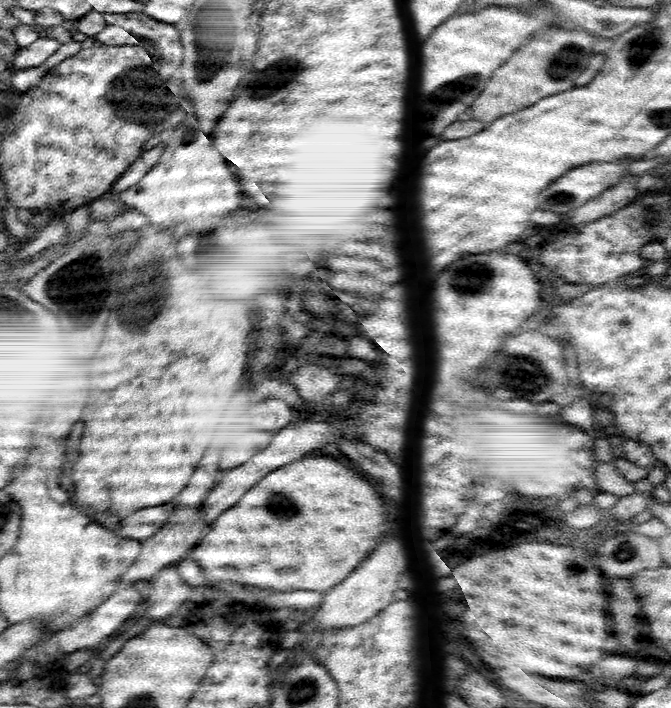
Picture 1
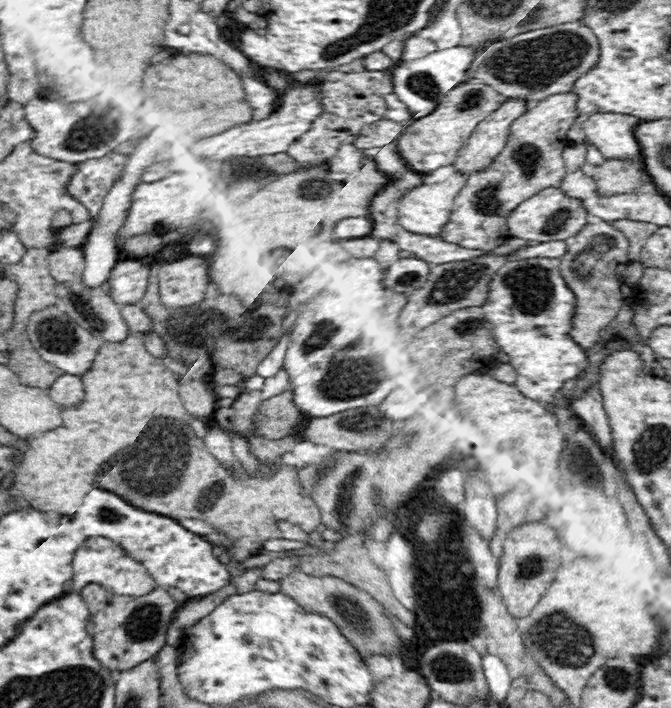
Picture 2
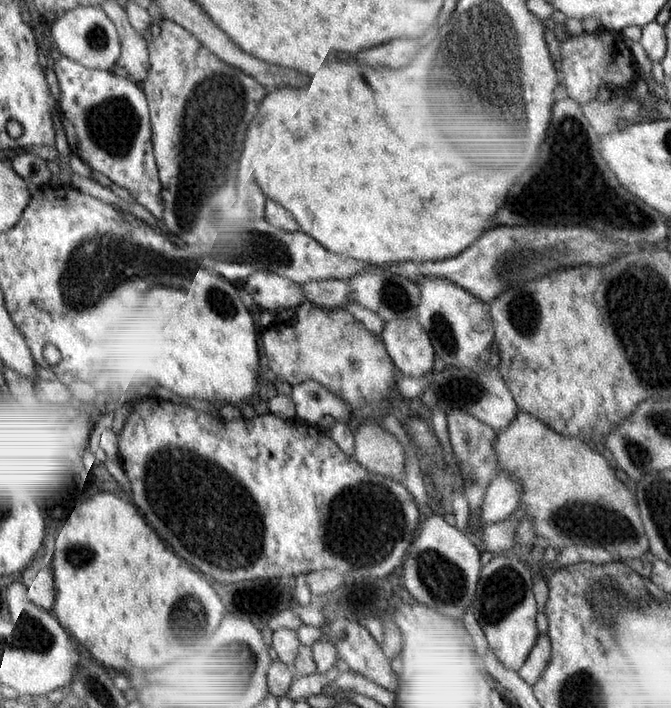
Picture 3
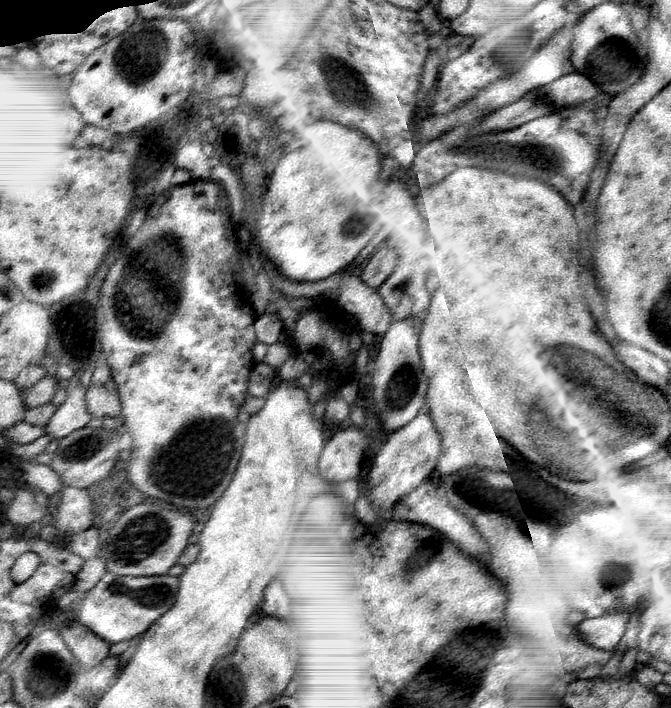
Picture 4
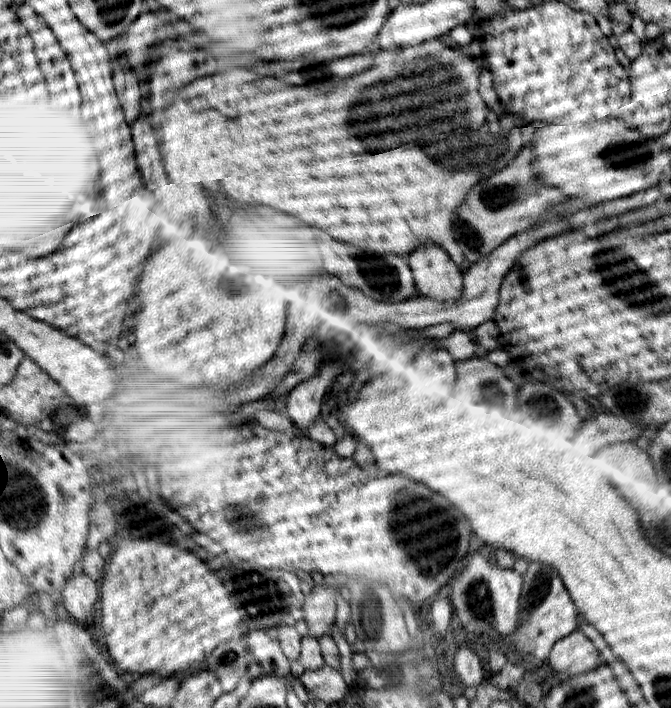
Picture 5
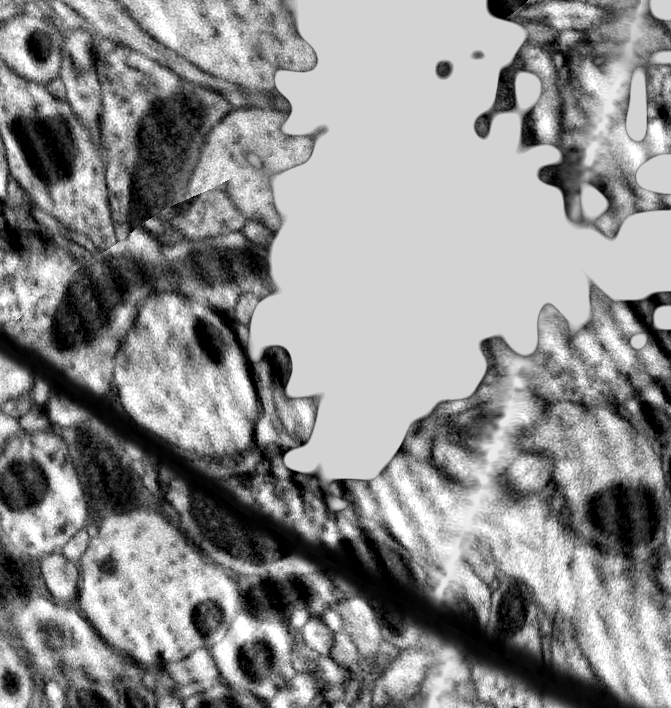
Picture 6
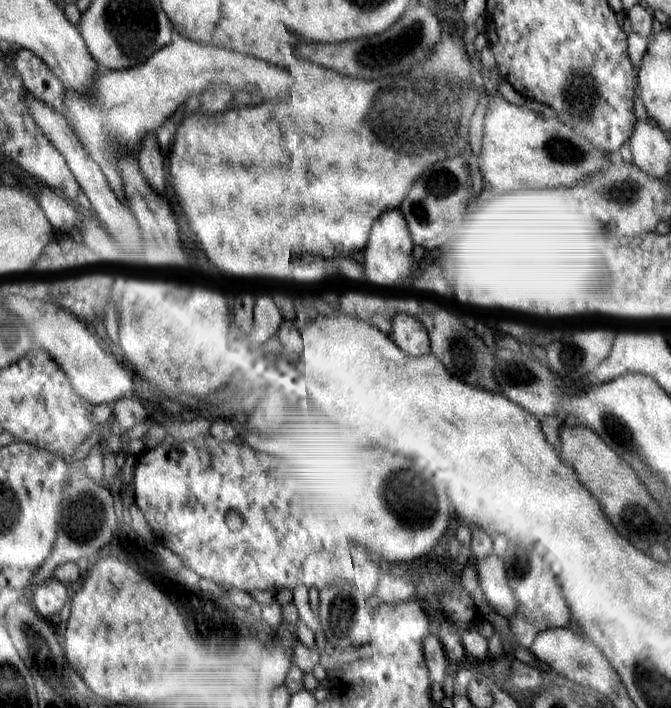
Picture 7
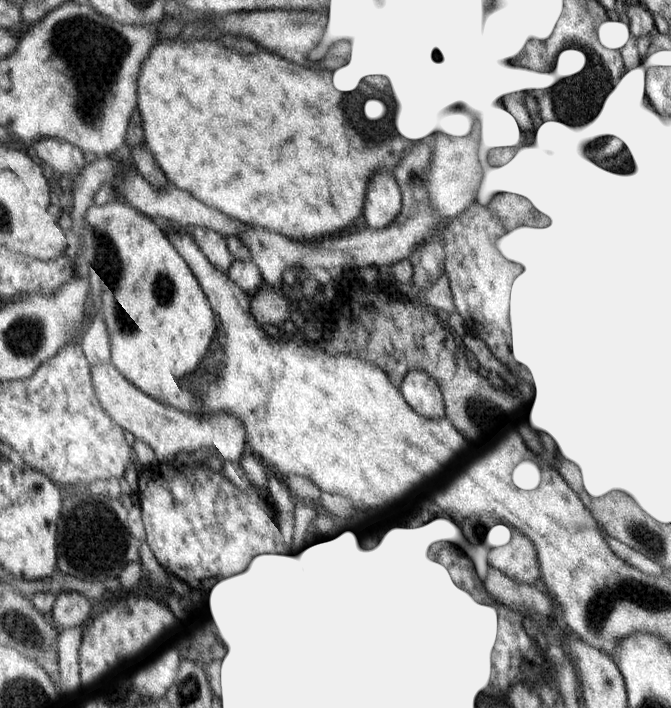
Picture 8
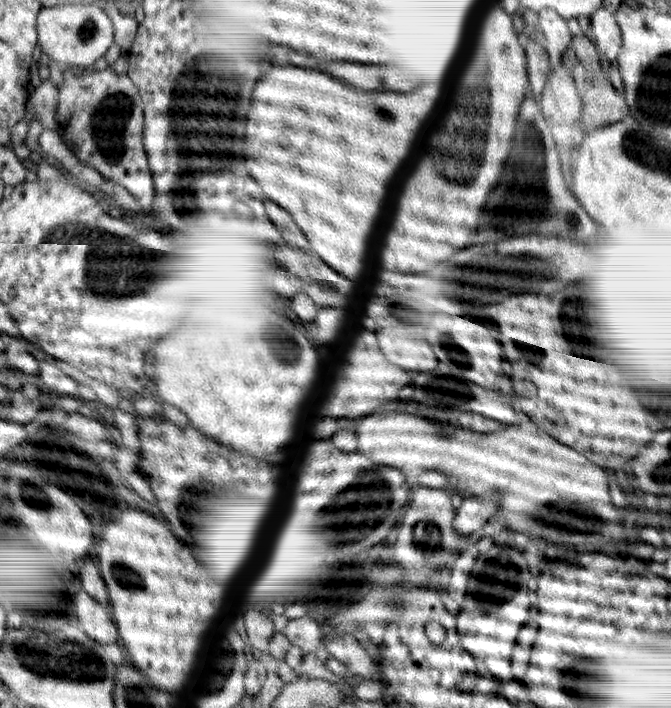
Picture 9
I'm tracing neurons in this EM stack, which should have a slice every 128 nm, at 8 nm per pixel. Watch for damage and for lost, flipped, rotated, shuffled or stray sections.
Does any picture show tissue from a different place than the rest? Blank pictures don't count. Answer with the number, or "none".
2

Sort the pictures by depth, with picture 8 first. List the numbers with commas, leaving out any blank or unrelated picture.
8, 1, 7, 5, 4, 6, 3, 9

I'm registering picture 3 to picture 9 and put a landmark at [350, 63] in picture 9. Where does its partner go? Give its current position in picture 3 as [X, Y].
[352, 50]

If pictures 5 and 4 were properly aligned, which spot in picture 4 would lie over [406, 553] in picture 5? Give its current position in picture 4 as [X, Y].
[176, 460]

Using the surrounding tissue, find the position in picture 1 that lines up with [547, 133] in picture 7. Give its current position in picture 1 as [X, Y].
[179, 128]

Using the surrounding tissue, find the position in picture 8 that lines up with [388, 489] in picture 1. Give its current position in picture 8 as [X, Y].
[206, 390]

